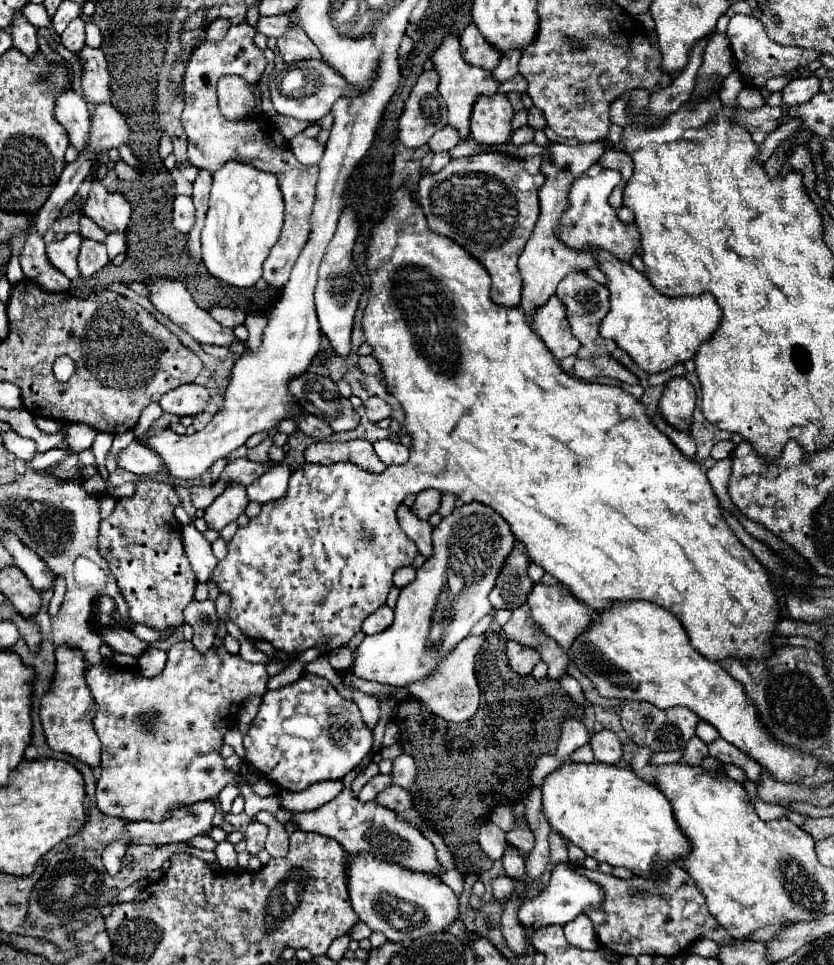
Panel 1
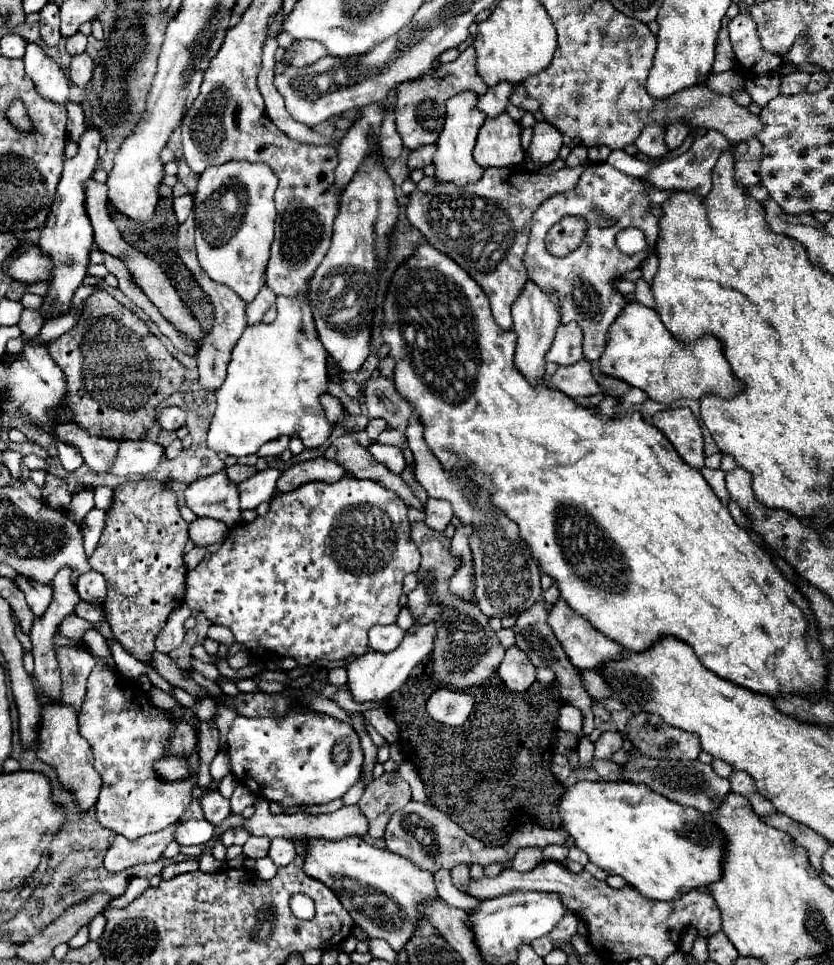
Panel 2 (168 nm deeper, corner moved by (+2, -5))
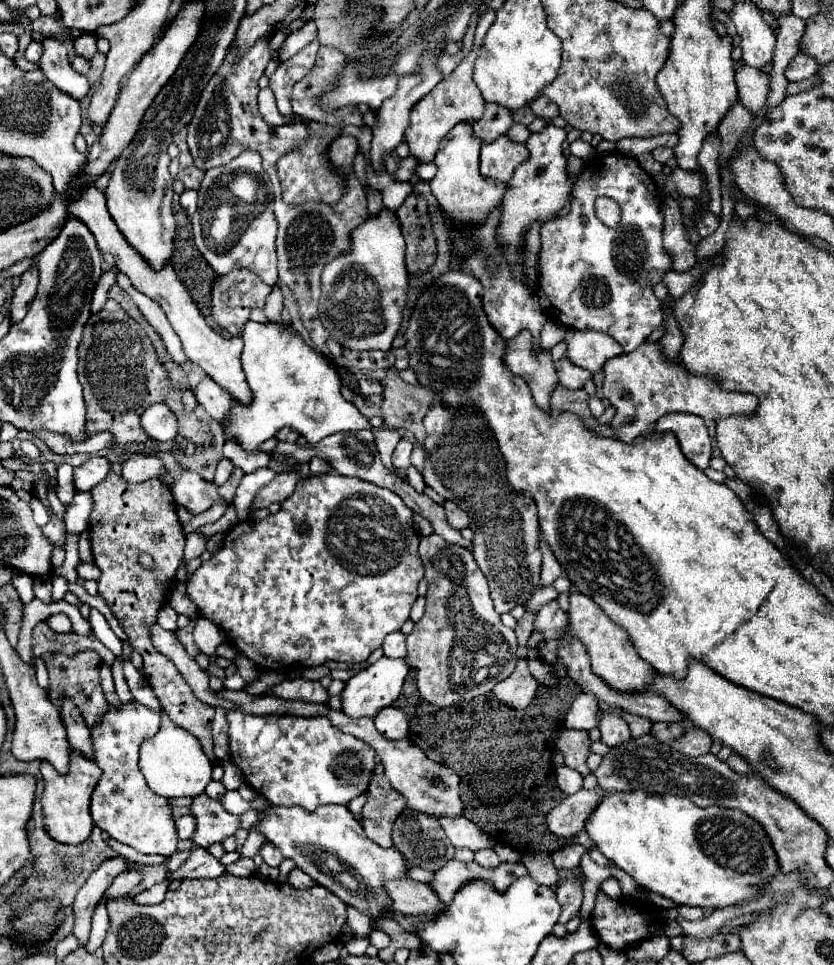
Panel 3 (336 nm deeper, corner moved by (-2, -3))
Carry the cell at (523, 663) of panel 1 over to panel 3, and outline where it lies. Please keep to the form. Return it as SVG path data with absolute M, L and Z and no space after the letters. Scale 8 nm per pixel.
M518 659L514 673L494 687L494 695L498 701L514 709L524 709L530 705L532 697L536 695L536 689L538 689L538 681L532 677L528 669L528 661Z

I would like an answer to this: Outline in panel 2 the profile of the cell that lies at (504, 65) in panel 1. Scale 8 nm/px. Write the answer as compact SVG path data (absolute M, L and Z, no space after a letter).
M498 83L496 87L488 89L488 93L478 99L478 109L488 119L494 119L494 117L498 117L498 115L504 113L504 109L508 105L510 93L512 93L512 85L510 83Z

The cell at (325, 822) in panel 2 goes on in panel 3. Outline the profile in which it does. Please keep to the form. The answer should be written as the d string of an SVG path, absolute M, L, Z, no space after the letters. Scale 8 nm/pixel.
M206 793L194 799L192 815L196 817L196 833L192 841L198 847L222 843L240 829L240 817L228 813L218 801L210 799Z

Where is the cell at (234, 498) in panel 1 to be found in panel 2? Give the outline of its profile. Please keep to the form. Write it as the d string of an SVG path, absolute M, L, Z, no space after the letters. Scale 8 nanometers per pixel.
M196 519L190 523L190 539L196 547L208 547L212 543L224 541L224 535L228 533L228 527L216 519Z

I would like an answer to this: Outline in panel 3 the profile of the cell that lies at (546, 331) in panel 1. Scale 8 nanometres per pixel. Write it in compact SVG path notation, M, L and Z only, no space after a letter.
M566 329L564 341L568 345L566 357L572 359L574 365L584 367L592 373L600 371L606 359L622 353L620 345L616 345L616 341L612 341L612 337L608 337L606 333L600 333L600 331Z

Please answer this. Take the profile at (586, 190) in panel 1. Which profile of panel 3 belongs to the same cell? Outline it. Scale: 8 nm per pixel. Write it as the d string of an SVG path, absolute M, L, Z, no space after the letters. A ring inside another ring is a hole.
M610 153L596 157L580 173L570 199L570 213L556 217L540 227L540 255L538 255L538 287L536 295L544 311L572 329L594 329L608 333L626 353L634 351L660 323L660 301L656 299L652 285L660 281L662 273L670 269L670 255L662 249L662 213L660 213L660 189L654 179L632 157ZM606 195L618 201L622 209L622 221L618 229L606 227L594 215L594 199Z

